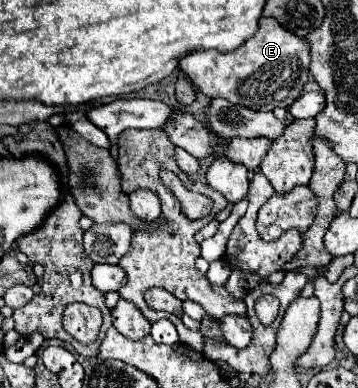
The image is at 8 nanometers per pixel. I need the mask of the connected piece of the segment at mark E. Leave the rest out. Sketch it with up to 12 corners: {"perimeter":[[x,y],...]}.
{"perimeter":[[273,18],[239,50],[191,52],[181,70],[209,98],[289,108],[309,42]]}

